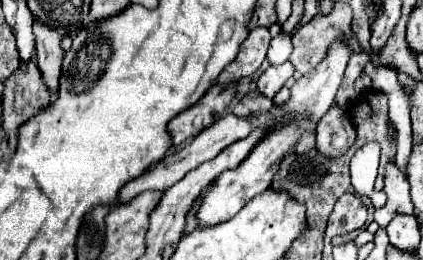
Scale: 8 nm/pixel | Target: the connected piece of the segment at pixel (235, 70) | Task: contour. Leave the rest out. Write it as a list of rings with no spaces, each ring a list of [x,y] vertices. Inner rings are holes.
[[[255,27],[249,31],[249,37],[243,41],[243,47],[237,55],[237,59],[223,71],[223,77],[217,79],[217,83],[231,83],[235,79],[243,79],[251,73],[255,73],[263,59],[267,57],[267,49],[271,43],[271,33],[267,27]]]

